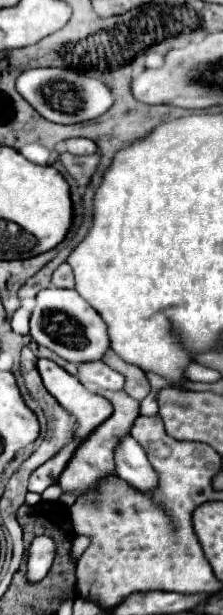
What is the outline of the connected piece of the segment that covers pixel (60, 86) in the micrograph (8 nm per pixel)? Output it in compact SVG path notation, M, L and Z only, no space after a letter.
M28 69L16 79L16 91L48 121L52 123L62 123L62 125L72 125L72 123L84 123L90 119L96 119L104 115L114 99L110 89L98 81L92 79L84 73L76 73L72 69Z

